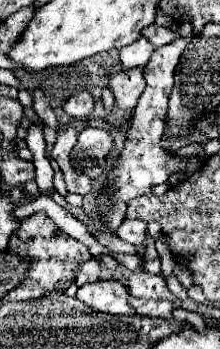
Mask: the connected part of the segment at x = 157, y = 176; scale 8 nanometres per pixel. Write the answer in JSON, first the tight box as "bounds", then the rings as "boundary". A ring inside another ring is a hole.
{"bounds":[105,36,193,232],"boundary":[[[179,36],[175,42],[161,46],[153,52],[153,56],[149,58],[149,62],[145,64],[143,76],[145,76],[145,90],[135,106],[135,122],[133,122],[133,130],[129,134],[129,142],[123,148],[123,158],[117,162],[115,168],[109,170],[107,174],[107,182],[105,186],[109,186],[109,190],[115,196],[115,208],[105,216],[105,226],[107,230],[115,232],[119,228],[119,224],[125,218],[125,210],[127,210],[127,202],[131,198],[137,198],[141,194],[151,192],[153,186],[167,182],[171,172],[177,170],[185,170],[187,160],[177,160],[171,152],[165,154],[165,150],[161,148],[161,136],[163,136],[163,128],[165,128],[165,116],[167,116],[167,98],[171,94],[173,88],[173,74],[175,74],[175,66],[179,64],[181,52],[187,46],[187,40],[191,40],[193,36]]]}

